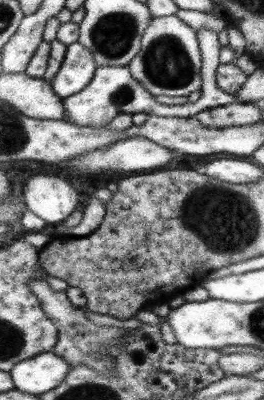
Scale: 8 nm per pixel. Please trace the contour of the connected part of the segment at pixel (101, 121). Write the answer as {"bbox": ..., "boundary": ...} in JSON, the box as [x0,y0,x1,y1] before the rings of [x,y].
{"bbox":[62,28,238,128],"boundary":[[[200,28],[197,31],[197,38],[202,52],[202,75],[204,79],[201,89],[200,98],[193,103],[179,105],[165,105],[156,99],[151,92],[148,92],[138,80],[132,78],[130,69],[126,66],[98,67],[92,81],[88,83],[86,88],[77,92],[75,95],[62,99],[64,102],[64,120],[77,124],[78,126],[88,126],[90,128],[102,128],[107,126],[112,118],[116,118],[118,114],[138,114],[144,112],[148,115],[156,115],[159,117],[194,117],[198,112],[204,109],[216,108],[224,106],[234,101],[238,101],[236,96],[228,94],[216,84],[217,68],[221,65],[218,61],[218,55],[221,52],[221,44],[218,38],[218,32],[212,28]]]}

